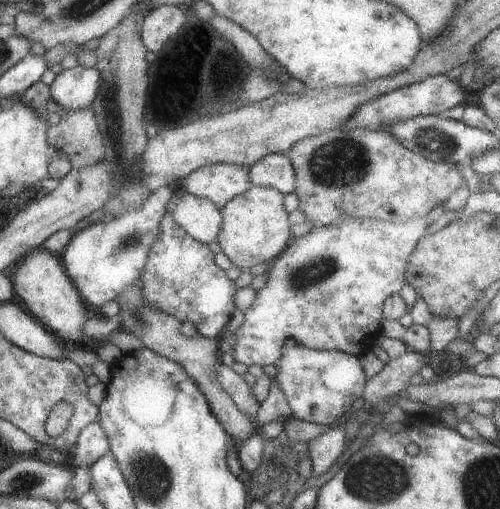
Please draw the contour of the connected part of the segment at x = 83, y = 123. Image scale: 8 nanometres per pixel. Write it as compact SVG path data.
M90 106L84 109L64 110L65 114L60 116L60 122L55 126L49 125L46 128L46 141L51 148L63 151L69 159L72 169L80 169L92 165L94 162L104 158L104 146L102 136Z

